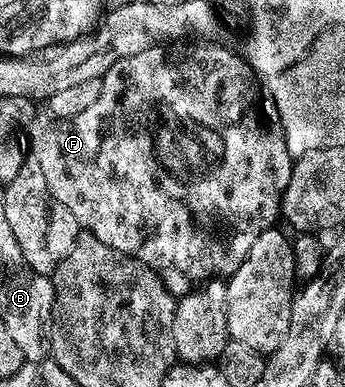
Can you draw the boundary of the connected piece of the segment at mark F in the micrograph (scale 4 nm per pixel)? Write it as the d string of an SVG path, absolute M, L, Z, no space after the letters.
M194 41L198 43L183 42L181 45L159 45L157 47L149 47L144 49L144 53L136 53L132 57L124 57L120 61L116 61L116 65L112 65L112 69L108 69L108 73L102 76L102 92L96 105L92 105L89 109L84 109L84 113L80 113L80 117L72 117L71 119L55 119L47 118L47 123L31 122L28 127L30 139L28 135L28 151L33 158L40 161L40 167L44 169L44 177L48 180L48 189L52 189L52 193L56 197L56 201L60 201L60 205L64 205L64 209L68 209L68 213L72 213L72 217L76 217L79 228L85 234L94 235L100 241L104 241L104 245L112 245L112 249L116 249L125 255L131 255L136 261L140 261L144 265L148 265L148 269L152 269L160 277L160 281L164 281L166 288L176 297L189 295L191 291L201 288L212 279L219 277L229 277L232 273L236 273L236 269L240 269L240 265L244 261L244 257L248 257L248 252L252 250L252 244L255 243L256 237L260 237L260 233L267 231L269 227L275 226L279 222L282 214L282 195L288 189L289 178L292 177L295 158L288 153L288 145L286 139L277 126L265 127L262 119L258 116L258 83L256 72L253 67L246 61L241 54L233 55L226 47L220 47L214 43L216 41Z

